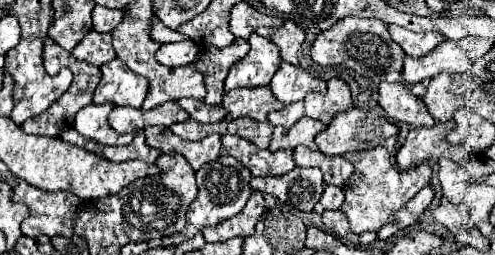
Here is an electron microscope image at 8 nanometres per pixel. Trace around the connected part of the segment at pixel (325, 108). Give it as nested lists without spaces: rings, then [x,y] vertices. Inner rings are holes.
[[[334,77],[328,81],[328,91],[326,93],[308,93],[304,99],[304,109],[306,115],[312,119],[318,119],[322,123],[330,123],[338,113],[348,111],[352,107],[350,99],[350,89],[348,85]]]

